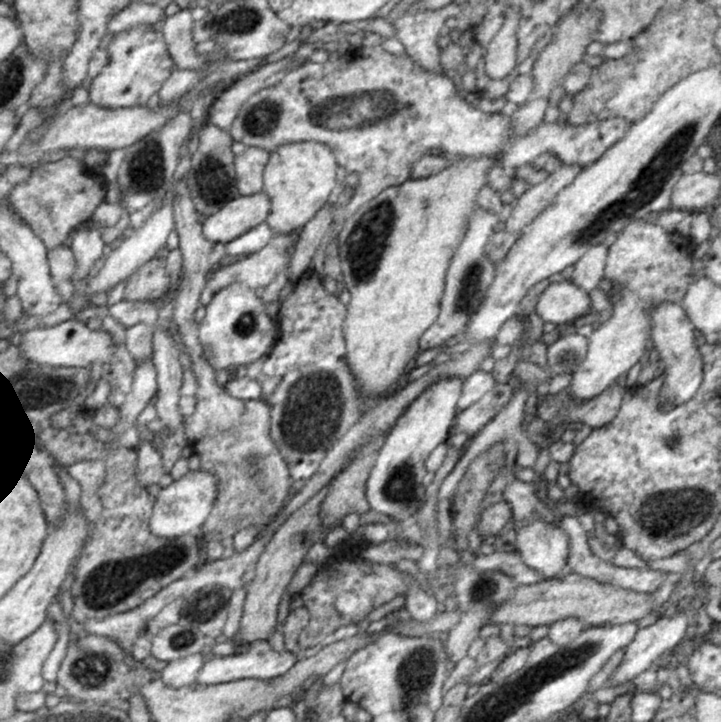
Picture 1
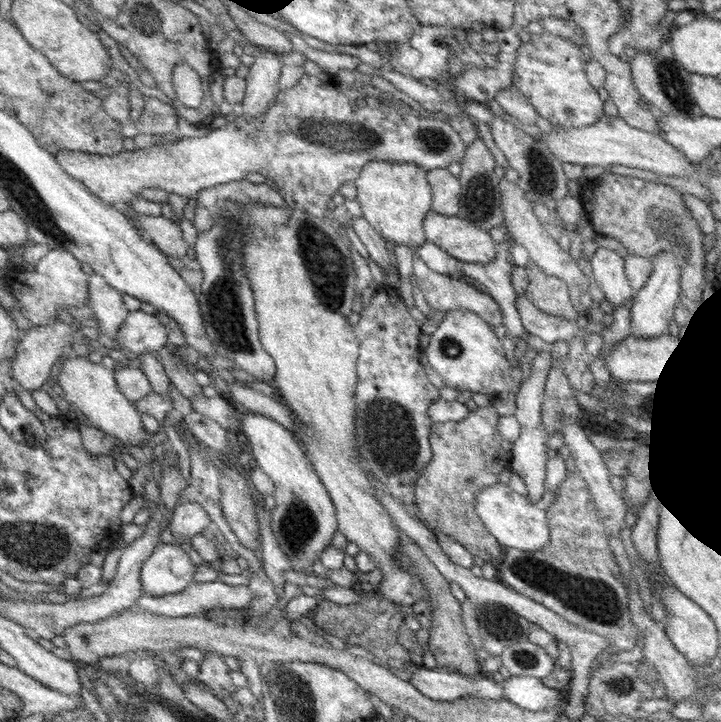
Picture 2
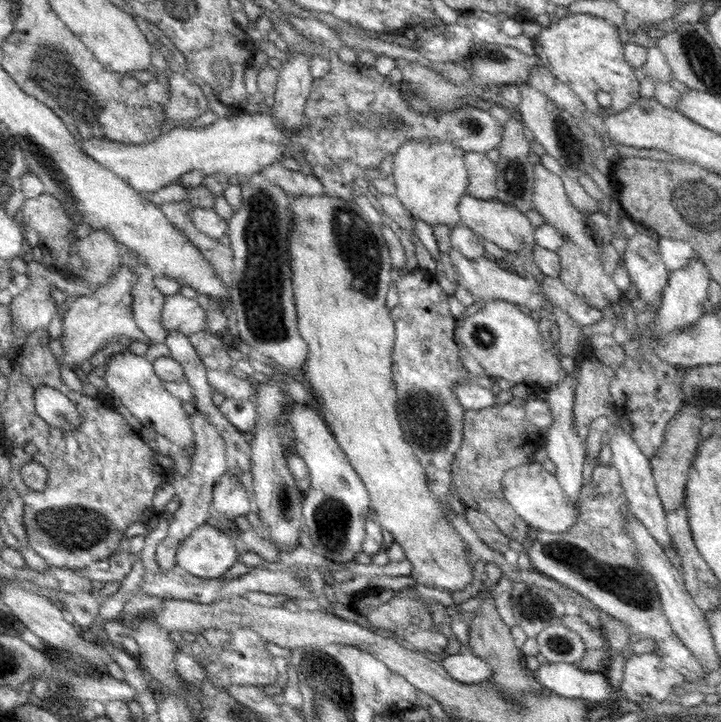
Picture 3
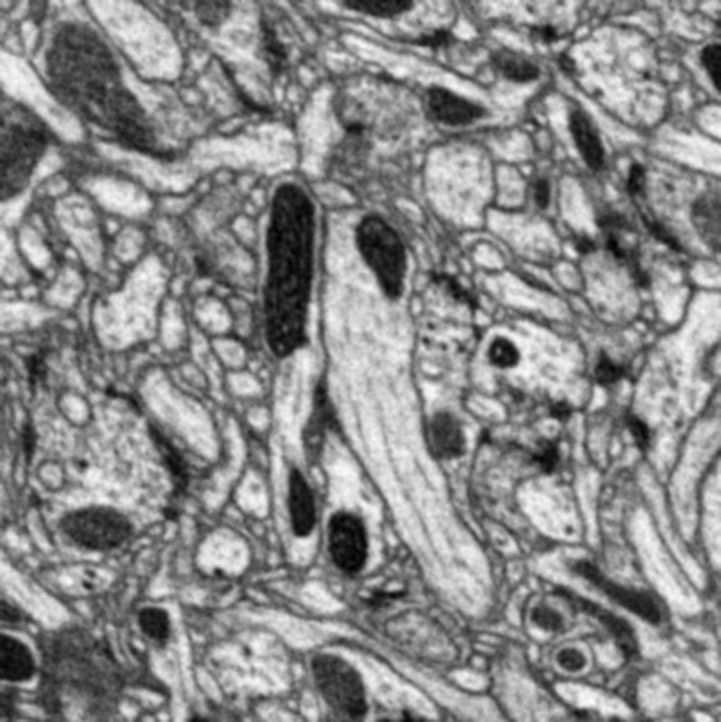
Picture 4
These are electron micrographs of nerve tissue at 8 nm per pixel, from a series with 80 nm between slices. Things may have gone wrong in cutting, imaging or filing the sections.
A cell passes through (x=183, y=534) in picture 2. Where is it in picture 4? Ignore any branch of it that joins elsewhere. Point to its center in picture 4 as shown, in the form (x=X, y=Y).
(x=253, y=496)

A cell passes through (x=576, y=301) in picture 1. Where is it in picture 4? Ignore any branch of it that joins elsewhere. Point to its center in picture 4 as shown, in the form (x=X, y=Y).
(x=215, y=317)

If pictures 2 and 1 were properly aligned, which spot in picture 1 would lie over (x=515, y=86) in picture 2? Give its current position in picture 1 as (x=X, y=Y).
(x=174, y=68)

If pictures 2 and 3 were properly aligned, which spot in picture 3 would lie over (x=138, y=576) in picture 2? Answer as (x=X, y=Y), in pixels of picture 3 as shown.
(x=175, y=562)

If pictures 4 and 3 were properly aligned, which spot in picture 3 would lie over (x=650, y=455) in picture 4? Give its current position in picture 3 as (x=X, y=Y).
(x=630, y=439)

